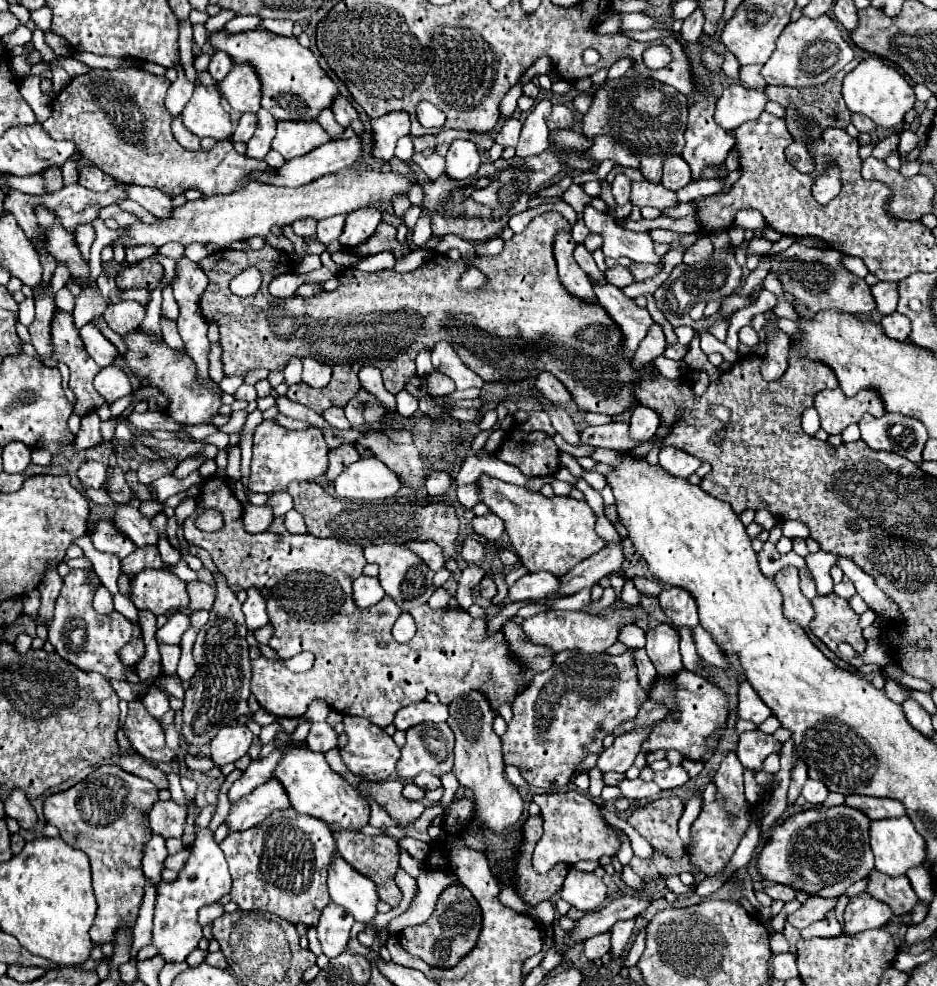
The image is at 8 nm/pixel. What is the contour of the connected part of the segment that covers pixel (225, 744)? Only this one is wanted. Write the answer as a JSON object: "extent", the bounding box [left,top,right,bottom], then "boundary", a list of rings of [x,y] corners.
{"extent":[211,725,253,767],"boundary":[[[247,725],[223,727],[211,741],[211,759],[217,763],[217,767],[235,763],[243,755],[247,755],[251,741],[253,733],[247,729]]]}

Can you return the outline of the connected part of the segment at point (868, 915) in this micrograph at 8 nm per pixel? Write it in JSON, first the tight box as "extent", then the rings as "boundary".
{"extent":[845,893,893,935],"boundary":[[[859,893],[849,899],[845,909],[845,927],[847,935],[855,935],[867,929],[879,929],[893,917],[893,911],[887,903],[873,899],[869,893]]]}

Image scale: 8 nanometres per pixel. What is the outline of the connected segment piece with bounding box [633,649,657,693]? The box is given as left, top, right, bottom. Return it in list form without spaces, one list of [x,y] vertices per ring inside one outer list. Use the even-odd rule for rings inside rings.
[[[633,649],[633,657],[635,657],[635,665],[637,665],[637,677],[639,677],[639,683],[641,687],[645,689],[645,693],[651,689],[651,681],[655,681],[655,667],[651,663],[651,659],[647,657],[645,649]]]

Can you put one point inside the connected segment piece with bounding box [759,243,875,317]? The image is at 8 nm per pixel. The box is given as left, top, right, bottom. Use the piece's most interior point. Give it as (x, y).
(817, 278)

